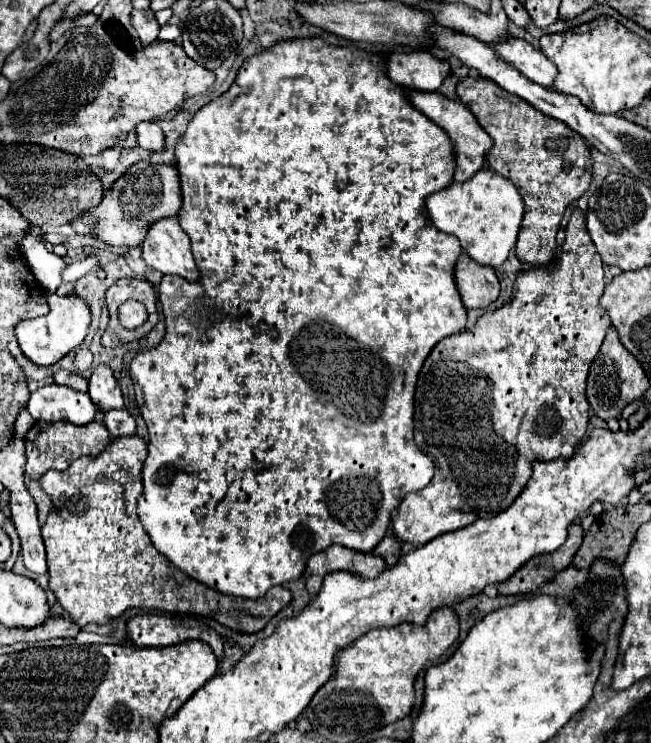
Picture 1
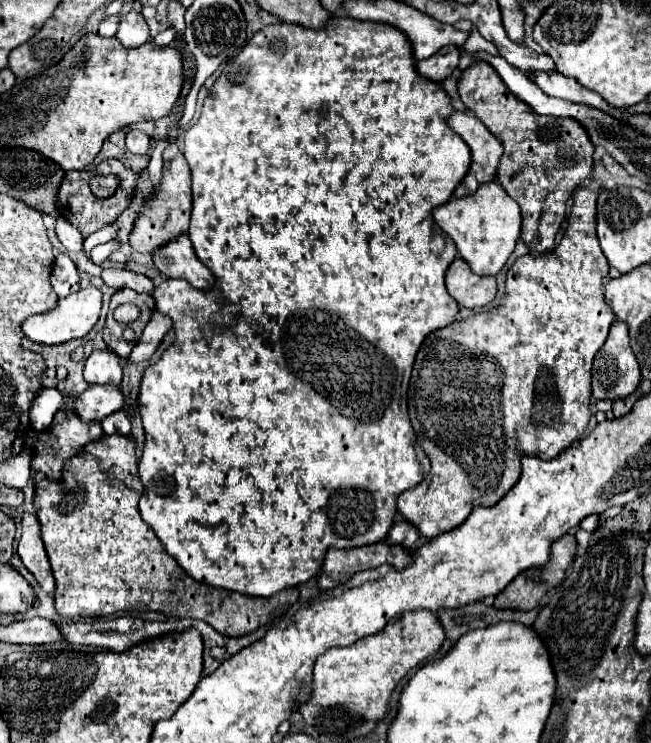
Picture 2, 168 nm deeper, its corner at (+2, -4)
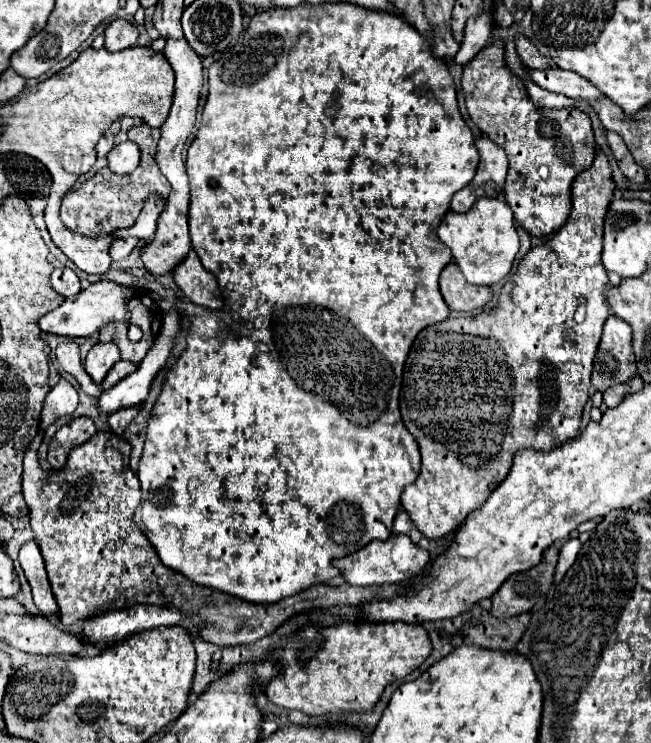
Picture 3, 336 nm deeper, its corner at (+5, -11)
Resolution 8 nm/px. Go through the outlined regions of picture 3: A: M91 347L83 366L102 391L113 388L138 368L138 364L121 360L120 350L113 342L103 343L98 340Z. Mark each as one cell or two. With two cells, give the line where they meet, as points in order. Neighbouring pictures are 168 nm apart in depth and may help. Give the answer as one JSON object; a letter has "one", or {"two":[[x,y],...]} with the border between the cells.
{"A":{"two":[[121,360],[105,374],[100,385]]}}

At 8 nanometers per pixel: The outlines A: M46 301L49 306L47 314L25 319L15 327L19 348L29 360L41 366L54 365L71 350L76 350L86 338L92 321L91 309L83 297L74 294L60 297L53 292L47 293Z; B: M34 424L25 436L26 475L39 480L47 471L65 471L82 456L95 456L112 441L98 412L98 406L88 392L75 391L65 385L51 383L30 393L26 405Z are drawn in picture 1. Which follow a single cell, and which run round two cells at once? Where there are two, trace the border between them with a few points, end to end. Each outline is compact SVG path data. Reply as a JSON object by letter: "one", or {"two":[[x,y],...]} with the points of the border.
{"A":"one","B":{"two":[[99,417],[82,425],[73,424],[66,420],[39,420],[34,422]]}}

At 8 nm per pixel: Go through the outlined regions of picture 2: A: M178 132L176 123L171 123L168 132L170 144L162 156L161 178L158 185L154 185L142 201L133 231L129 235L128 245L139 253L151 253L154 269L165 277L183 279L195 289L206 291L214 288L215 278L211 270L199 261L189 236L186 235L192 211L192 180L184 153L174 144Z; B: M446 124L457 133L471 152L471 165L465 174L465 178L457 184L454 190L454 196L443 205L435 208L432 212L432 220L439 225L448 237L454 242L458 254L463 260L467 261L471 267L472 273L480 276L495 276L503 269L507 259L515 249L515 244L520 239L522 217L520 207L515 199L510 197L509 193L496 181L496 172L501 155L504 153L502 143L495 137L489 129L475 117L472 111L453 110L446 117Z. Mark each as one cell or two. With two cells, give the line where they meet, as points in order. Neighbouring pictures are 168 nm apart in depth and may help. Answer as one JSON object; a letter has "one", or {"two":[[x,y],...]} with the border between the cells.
{"A":{"two":[[185,234],[181,233],[171,238],[152,254]]},"B":{"two":[[495,180],[482,183],[471,194],[454,196]]}}

